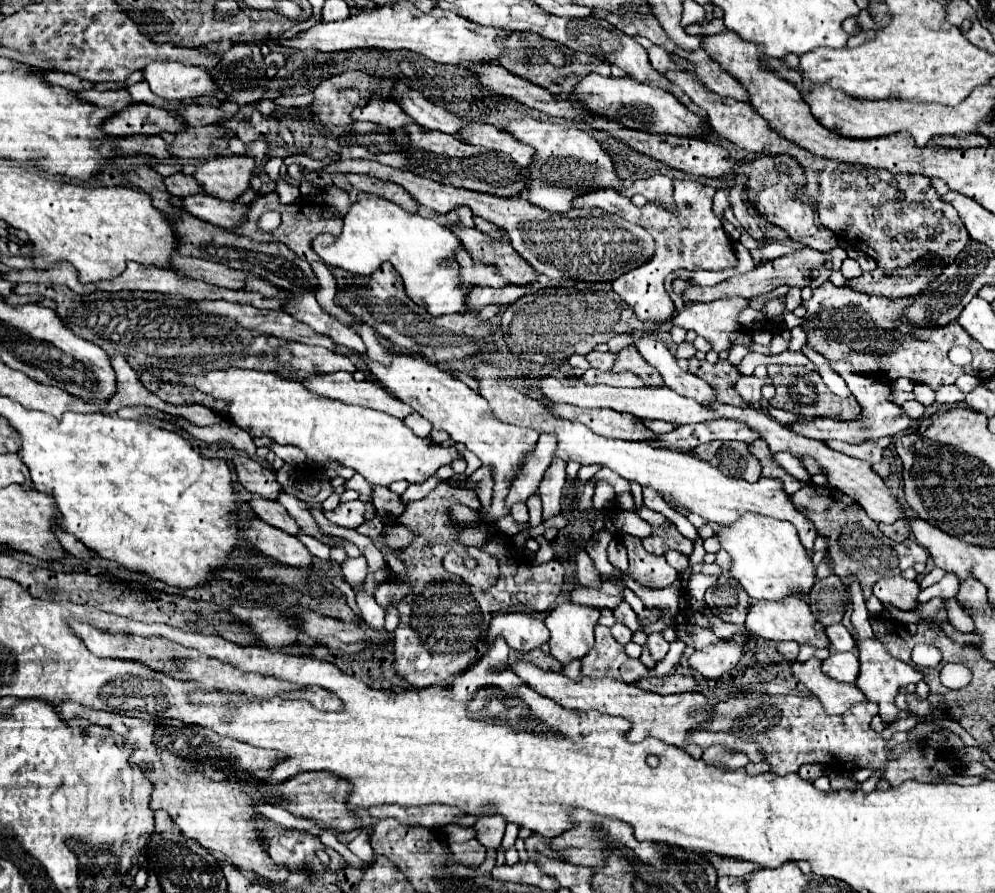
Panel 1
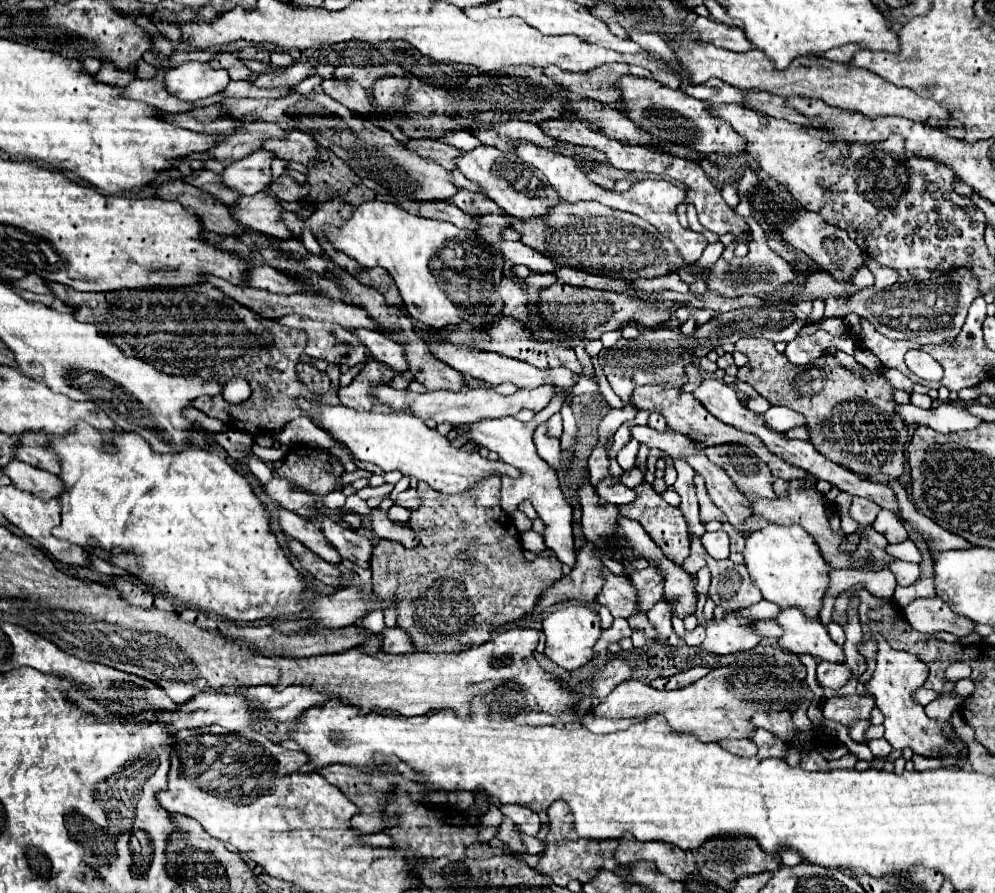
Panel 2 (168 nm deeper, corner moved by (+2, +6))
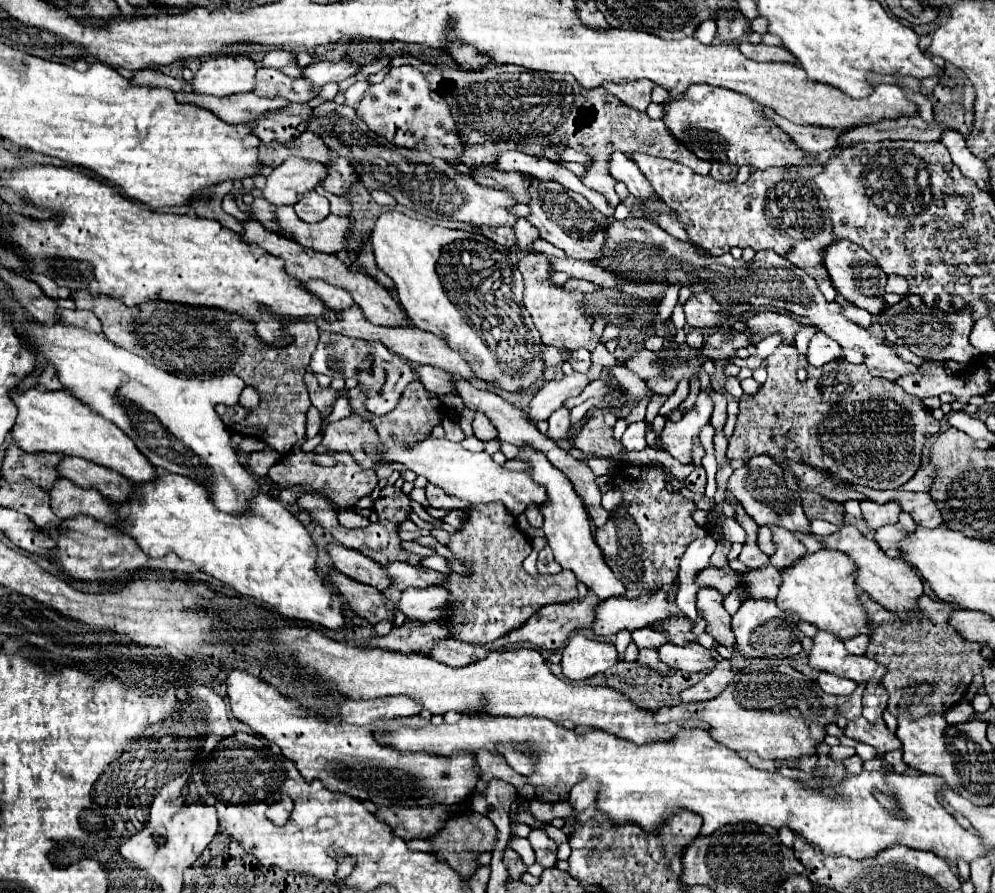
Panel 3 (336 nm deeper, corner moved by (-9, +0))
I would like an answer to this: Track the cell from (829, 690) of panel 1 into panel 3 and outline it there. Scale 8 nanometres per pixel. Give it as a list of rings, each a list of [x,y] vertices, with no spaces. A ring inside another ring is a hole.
[[[858,717],[854,721],[850,721],[846,727],[844,727],[844,735],[846,737],[852,737],[860,743],[868,743],[872,747],[878,749],[878,755],[882,757],[884,751],[890,751],[890,749],[900,749],[900,741],[896,739],[894,733],[890,733],[886,729],[886,723],[884,719],[880,717],[876,723],[870,723],[866,721],[864,717]]]

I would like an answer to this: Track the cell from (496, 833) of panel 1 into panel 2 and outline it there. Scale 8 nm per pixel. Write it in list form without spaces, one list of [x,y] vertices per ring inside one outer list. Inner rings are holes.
[[[505,817],[501,827],[499,827],[499,835],[497,835],[501,841],[505,841],[515,853],[525,853],[525,845],[523,845],[523,839],[521,839],[521,833],[515,829],[515,823]]]

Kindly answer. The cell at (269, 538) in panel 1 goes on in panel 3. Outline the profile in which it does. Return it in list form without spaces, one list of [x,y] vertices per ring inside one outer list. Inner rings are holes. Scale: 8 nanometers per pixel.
[[[330,571],[328,581],[340,591],[340,595],[344,597],[344,601],[350,605],[350,609],[364,617],[368,623],[378,623],[382,619],[390,619],[392,615],[388,615],[388,609],[384,607],[384,595],[378,593],[376,587],[372,585],[364,585],[358,583],[338,571]]]

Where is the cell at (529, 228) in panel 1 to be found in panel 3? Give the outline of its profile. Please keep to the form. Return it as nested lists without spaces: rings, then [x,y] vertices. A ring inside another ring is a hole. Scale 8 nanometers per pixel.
[[[628,217],[624,221],[610,219],[606,227],[606,241],[602,249],[600,261],[594,261],[598,267],[614,273],[624,281],[634,283],[668,283],[668,285],[684,285],[692,287],[694,293],[712,291],[720,305],[728,309],[730,303],[746,303],[752,307],[778,307],[786,309],[794,315],[804,317],[810,325],[816,325],[822,333],[836,339],[842,347],[856,347],[864,353],[864,363],[874,377],[884,377],[896,381],[906,373],[914,373],[916,365],[904,363],[888,345],[882,343],[884,331],[878,323],[872,323],[870,329],[862,329],[860,325],[844,319],[840,315],[838,303],[828,303],[816,281],[810,279],[800,267],[794,267],[788,259],[778,255],[776,251],[760,251],[752,261],[732,261],[732,255],[706,257],[698,253],[692,245],[680,243],[676,237],[668,235],[658,225],[648,219]]]

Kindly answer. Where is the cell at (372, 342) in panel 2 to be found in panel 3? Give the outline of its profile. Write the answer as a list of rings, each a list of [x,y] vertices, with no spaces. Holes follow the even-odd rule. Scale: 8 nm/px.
[[[414,363],[412,369],[414,369],[416,377],[424,383],[426,391],[430,391],[434,395],[438,395],[438,393],[454,393],[450,373],[440,371],[436,367],[430,367],[430,365],[420,365],[420,363]]]

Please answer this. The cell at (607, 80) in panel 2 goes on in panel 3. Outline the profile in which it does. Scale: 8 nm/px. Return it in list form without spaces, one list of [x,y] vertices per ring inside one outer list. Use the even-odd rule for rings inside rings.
[[[638,79],[638,81],[628,81],[628,83],[604,83],[602,89],[612,93],[616,99],[620,99],[624,105],[636,109],[636,111],[646,111],[650,103],[650,93],[652,93],[652,83],[648,79]]]

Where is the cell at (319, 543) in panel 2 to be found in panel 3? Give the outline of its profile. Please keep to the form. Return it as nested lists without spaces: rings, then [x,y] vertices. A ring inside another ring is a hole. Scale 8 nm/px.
[[[328,543],[324,549],[326,549],[326,553],[330,553],[334,569],[338,569],[340,573],[344,573],[360,583],[372,585],[378,591],[388,589],[388,575],[384,575],[384,571],[380,571],[380,565],[376,561],[368,559],[360,551],[352,551],[338,543]]]

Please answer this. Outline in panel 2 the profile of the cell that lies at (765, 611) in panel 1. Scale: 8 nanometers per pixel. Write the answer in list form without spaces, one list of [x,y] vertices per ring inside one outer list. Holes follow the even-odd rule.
[[[781,609],[777,623],[785,631],[779,639],[783,649],[795,655],[813,655],[829,663],[845,663],[843,649],[829,637],[827,627],[817,619],[807,619],[801,609]]]

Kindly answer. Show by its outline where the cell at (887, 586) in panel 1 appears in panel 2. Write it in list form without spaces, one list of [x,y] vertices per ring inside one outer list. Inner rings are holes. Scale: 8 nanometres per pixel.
[[[941,597],[915,599],[911,605],[903,609],[903,613],[911,623],[911,627],[921,633],[949,631],[957,637],[973,633],[973,621],[957,615]]]

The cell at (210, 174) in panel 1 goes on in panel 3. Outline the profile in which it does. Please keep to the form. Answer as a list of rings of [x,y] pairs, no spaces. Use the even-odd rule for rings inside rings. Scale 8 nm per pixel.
[[[286,159],[282,165],[272,169],[262,189],[262,197],[272,203],[296,203],[306,191],[314,189],[324,179],[326,169],[322,163],[306,159]]]

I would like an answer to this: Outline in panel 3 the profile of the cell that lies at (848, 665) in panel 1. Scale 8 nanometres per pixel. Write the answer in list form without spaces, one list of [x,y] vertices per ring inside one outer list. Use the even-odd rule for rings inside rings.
[[[820,673],[818,685],[822,687],[824,693],[830,693],[830,695],[850,695],[856,689],[854,681],[848,681],[844,677],[838,677],[832,673]]]

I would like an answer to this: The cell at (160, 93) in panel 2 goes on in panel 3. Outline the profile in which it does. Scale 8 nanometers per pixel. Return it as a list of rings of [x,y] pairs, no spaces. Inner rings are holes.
[[[180,91],[174,95],[178,103],[188,103],[194,107],[204,107],[208,111],[214,111],[218,119],[226,123],[246,123],[258,115],[290,105],[286,99],[280,99],[280,97],[266,99],[254,93],[242,93],[242,95],[230,95],[230,97],[208,97],[208,95]]]

